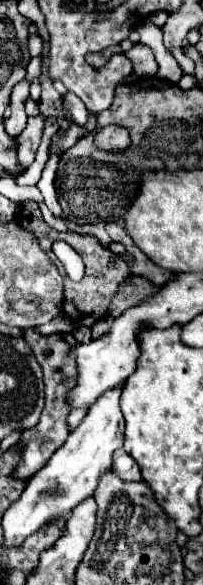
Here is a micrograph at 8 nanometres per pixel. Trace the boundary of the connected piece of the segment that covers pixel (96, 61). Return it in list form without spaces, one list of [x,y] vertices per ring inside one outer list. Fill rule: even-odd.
[[[118,45],[118,47],[104,49],[102,53],[92,53],[92,55],[88,55],[88,57],[86,57],[86,61],[88,61],[92,67],[102,67],[102,65],[104,65],[112,55],[116,55],[116,53],[124,53],[120,45]]]

